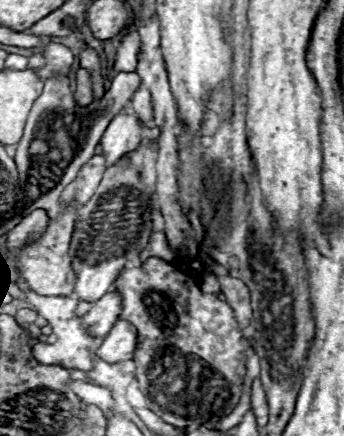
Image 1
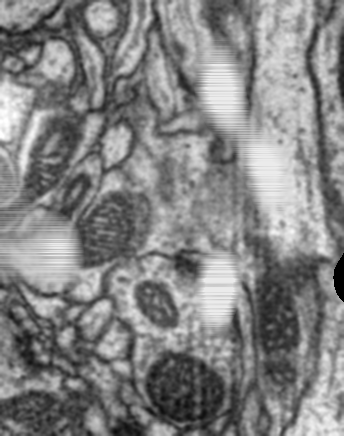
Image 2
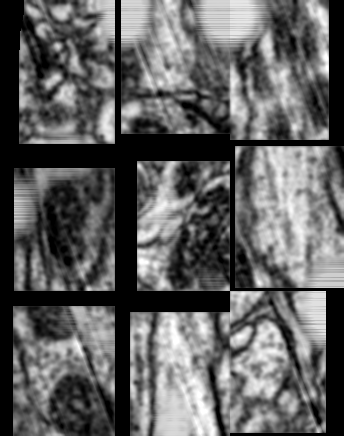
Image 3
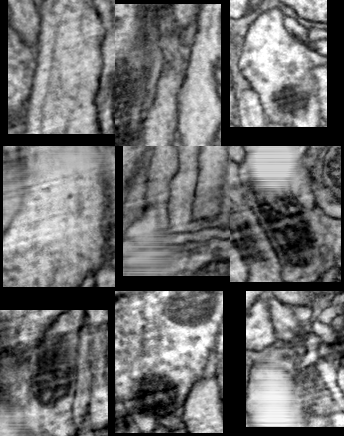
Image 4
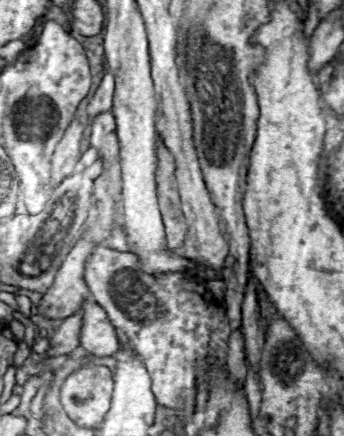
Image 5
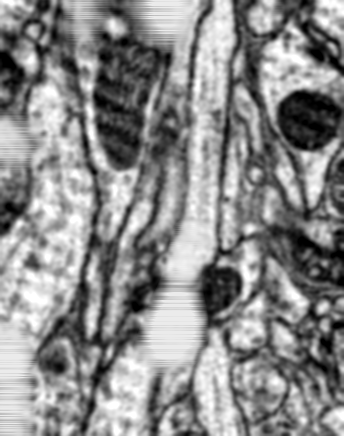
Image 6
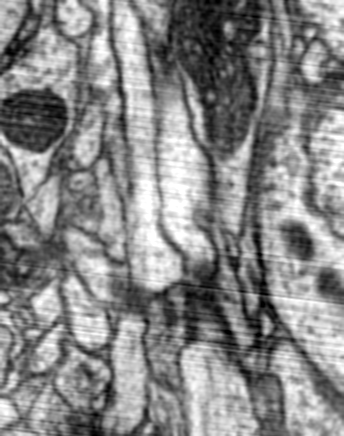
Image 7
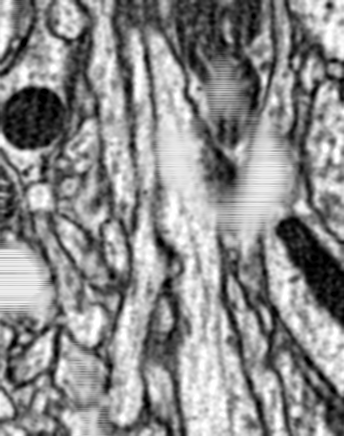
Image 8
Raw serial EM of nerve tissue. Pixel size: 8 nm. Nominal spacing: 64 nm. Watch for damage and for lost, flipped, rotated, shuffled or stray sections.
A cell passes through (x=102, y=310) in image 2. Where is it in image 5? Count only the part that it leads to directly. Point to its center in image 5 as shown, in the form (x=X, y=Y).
(x=65, y=341)

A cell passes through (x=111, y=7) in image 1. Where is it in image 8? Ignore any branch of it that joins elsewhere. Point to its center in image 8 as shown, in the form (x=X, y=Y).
(x=67, y=19)

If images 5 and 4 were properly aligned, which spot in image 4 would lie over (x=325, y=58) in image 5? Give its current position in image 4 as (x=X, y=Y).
(x=25, y=47)

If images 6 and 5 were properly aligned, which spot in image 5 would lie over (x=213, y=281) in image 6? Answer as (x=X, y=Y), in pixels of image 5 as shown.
(x=130, y=281)

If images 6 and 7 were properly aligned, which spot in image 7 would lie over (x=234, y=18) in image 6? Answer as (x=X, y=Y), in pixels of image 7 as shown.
(x=109, y=18)

